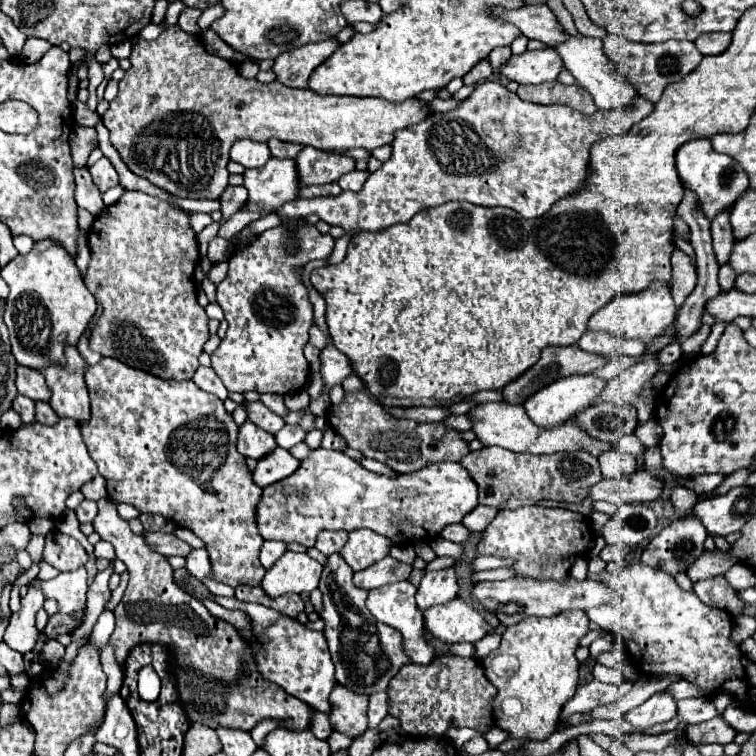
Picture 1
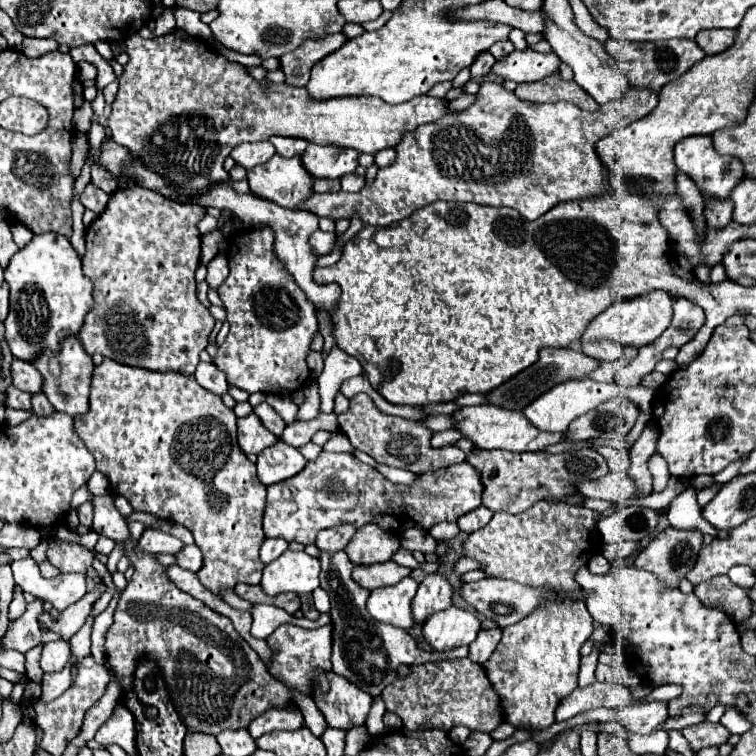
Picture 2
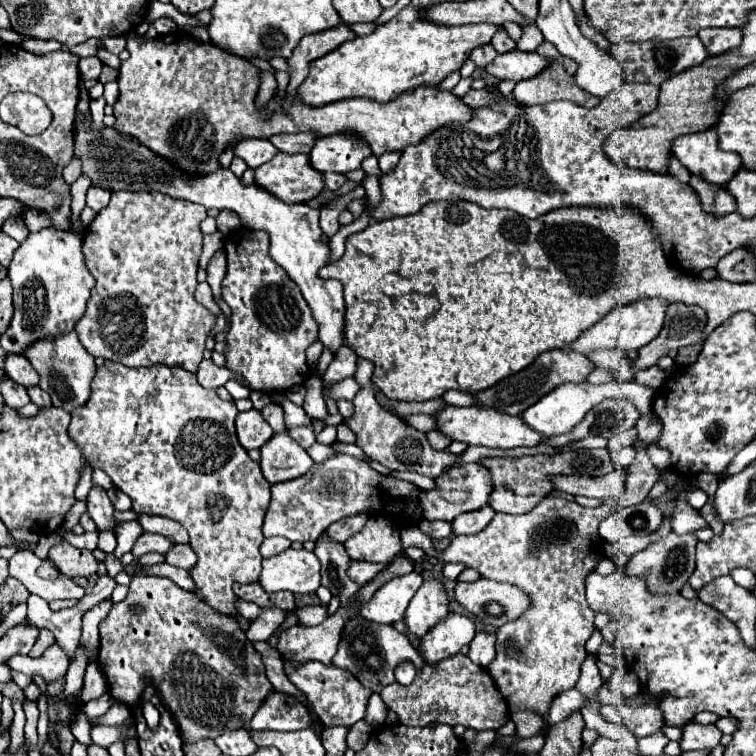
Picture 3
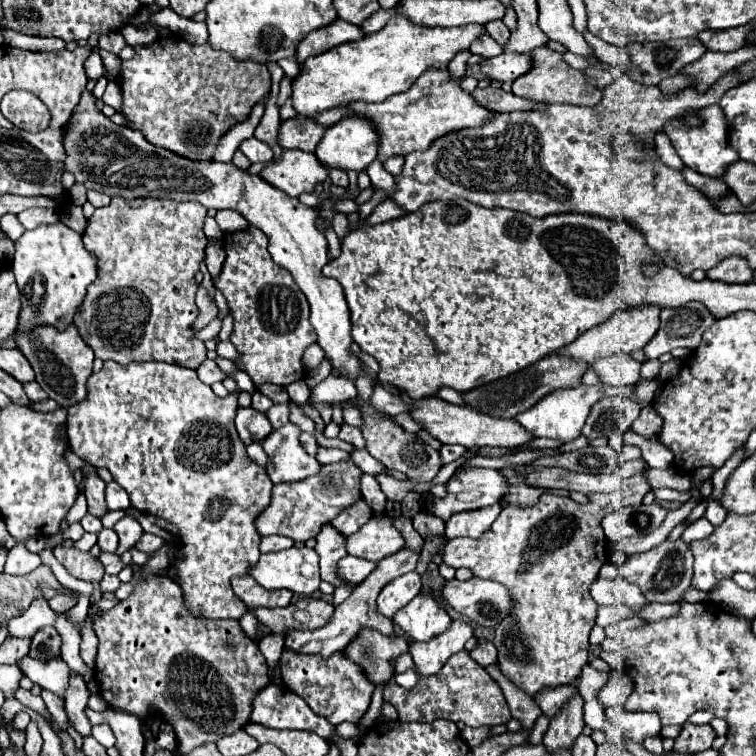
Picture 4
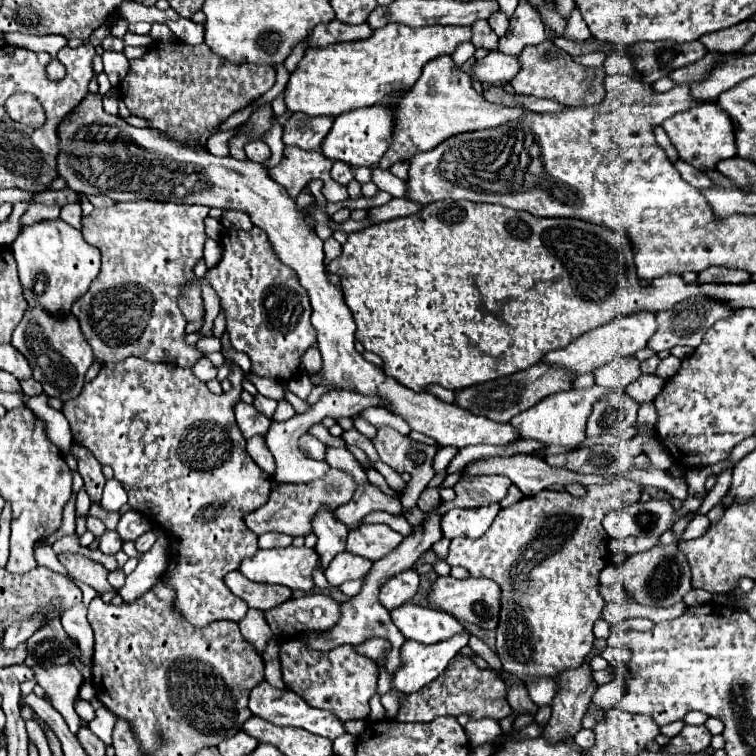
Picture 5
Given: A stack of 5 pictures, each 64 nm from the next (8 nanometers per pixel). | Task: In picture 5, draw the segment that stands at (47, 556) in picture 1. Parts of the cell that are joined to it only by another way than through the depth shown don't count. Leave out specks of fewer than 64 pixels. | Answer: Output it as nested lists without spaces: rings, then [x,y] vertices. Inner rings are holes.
[[[58,554],[58,560],[64,564],[64,568],[74,580],[92,586],[98,594],[114,592],[114,588],[108,584],[110,572],[100,562],[94,562],[80,554]]]

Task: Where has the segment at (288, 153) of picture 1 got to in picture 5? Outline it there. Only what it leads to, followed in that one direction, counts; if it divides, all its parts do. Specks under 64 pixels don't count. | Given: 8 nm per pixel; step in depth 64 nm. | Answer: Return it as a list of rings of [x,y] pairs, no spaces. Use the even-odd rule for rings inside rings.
[[[292,114],[284,128],[284,144],[298,146],[302,150],[320,150],[322,140],[332,128],[332,116],[306,116],[306,114]]]

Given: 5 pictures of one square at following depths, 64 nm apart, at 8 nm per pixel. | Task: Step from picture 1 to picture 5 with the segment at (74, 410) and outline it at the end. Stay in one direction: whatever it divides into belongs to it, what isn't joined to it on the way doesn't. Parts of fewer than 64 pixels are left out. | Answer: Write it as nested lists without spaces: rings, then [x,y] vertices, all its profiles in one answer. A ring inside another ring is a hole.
[[[42,306],[26,308],[20,324],[14,328],[12,346],[24,354],[24,358],[32,366],[32,378],[42,384],[44,392],[48,396],[60,398],[62,402],[80,394],[84,386],[84,374],[94,362],[92,350],[88,342],[82,338],[78,318],[74,314],[58,318],[46,312]]]

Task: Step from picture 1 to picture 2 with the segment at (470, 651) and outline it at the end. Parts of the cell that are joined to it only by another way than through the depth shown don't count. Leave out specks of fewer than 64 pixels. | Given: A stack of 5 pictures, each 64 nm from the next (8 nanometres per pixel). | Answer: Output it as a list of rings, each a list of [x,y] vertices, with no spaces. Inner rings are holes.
[[[320,550],[318,556],[322,564],[320,572],[320,588],[324,588],[330,596],[332,608],[332,622],[334,622],[334,650],[332,650],[332,670],[336,674],[342,674],[350,682],[358,684],[358,688],[366,690],[372,696],[380,696],[380,692],[390,686],[396,680],[396,668],[400,664],[424,664],[438,660],[465,658],[468,656],[468,646],[461,646],[450,652],[426,652],[420,650],[414,642],[414,638],[396,626],[384,626],[380,622],[374,622],[370,614],[366,614],[366,598],[370,590],[358,586],[352,580],[352,562],[350,558],[338,550],[338,552],[324,552]]]

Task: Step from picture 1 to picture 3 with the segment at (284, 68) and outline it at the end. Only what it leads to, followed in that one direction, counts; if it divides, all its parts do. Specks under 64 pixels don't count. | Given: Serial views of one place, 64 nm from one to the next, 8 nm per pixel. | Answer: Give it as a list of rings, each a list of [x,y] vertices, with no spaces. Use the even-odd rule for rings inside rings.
[[[340,24],[332,30],[324,30],[318,34],[310,34],[306,38],[300,40],[300,44],[294,48],[294,54],[288,58],[290,64],[290,84],[287,88],[287,100],[283,105],[284,109],[289,109],[291,100],[296,96],[296,88],[302,84],[302,80],[308,74],[308,64],[328,52],[332,52],[334,48],[338,48],[340,44],[354,40],[356,34],[350,30],[348,24]]]

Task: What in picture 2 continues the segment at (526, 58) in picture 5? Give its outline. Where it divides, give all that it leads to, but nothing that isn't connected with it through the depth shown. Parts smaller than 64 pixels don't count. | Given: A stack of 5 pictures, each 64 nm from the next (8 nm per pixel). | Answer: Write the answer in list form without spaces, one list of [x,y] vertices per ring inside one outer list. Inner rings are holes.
[[[556,72],[556,74],[548,76],[548,78],[542,78],[538,82],[532,82],[532,84],[518,84],[514,94],[520,100],[534,102],[534,104],[566,100],[566,102],[572,102],[572,104],[580,106],[582,110],[592,112],[592,110],[598,108],[598,102],[594,102],[594,98],[590,98],[576,82],[562,80],[560,72]]]

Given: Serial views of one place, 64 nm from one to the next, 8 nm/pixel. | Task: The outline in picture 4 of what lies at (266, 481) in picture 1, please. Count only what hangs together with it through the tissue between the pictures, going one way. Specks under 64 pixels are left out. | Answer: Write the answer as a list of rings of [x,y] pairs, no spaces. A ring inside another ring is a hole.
[[[288,422],[282,428],[272,430],[264,440],[264,452],[268,454],[270,462],[266,472],[274,484],[282,482],[298,482],[310,478],[322,470],[322,464],[316,458],[310,458],[298,442],[300,428]]]

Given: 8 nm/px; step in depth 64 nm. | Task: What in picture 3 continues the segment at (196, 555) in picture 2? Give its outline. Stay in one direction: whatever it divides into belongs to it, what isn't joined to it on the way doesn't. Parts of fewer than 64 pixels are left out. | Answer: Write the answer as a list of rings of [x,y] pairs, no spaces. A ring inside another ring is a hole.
[[[174,544],[168,552],[166,552],[166,562],[178,568],[186,568],[192,566],[196,562],[196,554],[190,550],[188,544]]]

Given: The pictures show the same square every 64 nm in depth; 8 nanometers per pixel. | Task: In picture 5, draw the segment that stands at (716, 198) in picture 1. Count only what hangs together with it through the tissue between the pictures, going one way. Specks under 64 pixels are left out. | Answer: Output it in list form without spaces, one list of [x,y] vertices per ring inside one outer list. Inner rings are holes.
[[[714,102],[698,104],[698,106],[692,106],[690,110],[678,112],[672,118],[666,118],[662,122],[662,128],[670,136],[674,148],[678,150],[678,156],[698,170],[716,168],[718,160],[732,158],[736,154],[736,138],[734,138],[730,116]]]

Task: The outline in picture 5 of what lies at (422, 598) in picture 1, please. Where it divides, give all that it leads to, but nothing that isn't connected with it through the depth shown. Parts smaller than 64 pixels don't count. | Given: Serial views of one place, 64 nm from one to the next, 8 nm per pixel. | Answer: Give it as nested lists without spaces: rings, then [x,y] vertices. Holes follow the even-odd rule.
[[[402,604],[390,612],[392,622],[408,640],[416,640],[420,644],[444,642],[452,636],[466,632],[464,624],[442,610],[434,610],[430,606]]]

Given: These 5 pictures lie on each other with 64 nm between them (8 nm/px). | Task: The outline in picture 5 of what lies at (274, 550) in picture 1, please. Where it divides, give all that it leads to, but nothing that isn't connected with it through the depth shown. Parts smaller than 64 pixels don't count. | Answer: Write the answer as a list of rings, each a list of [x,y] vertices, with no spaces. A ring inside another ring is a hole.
[[[266,532],[258,538],[260,548],[284,548],[292,544],[292,536],[280,534],[280,532]]]

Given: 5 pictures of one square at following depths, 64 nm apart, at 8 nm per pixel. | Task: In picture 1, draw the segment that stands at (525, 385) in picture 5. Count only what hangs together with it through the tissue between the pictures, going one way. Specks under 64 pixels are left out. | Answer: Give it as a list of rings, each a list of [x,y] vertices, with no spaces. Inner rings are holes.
[[[576,344],[572,346],[564,346],[564,348],[558,348],[558,346],[550,346],[550,348],[544,348],[542,350],[542,356],[540,360],[528,368],[522,376],[518,376],[516,380],[512,380],[510,384],[506,384],[500,394],[502,394],[502,400],[508,402],[508,404],[524,404],[532,394],[536,394],[540,388],[560,380],[560,378],[566,378],[566,376],[574,376],[574,374],[590,374],[594,372],[596,368],[604,366],[608,360],[606,358],[598,358],[596,354],[586,354],[584,350],[580,350]]]

